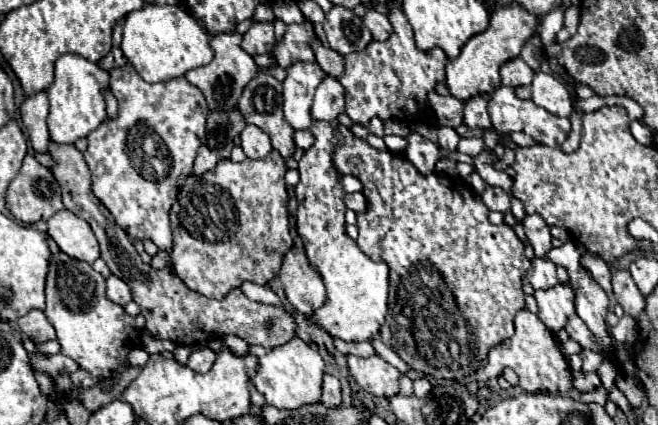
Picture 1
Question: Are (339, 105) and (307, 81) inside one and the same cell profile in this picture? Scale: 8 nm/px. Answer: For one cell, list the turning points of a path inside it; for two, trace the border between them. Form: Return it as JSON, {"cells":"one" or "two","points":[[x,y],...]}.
{"cells":"two","points":[[314,121],[311,118],[311,108],[313,105],[315,92],[317,91],[319,84],[322,84],[323,80],[328,75]]}

